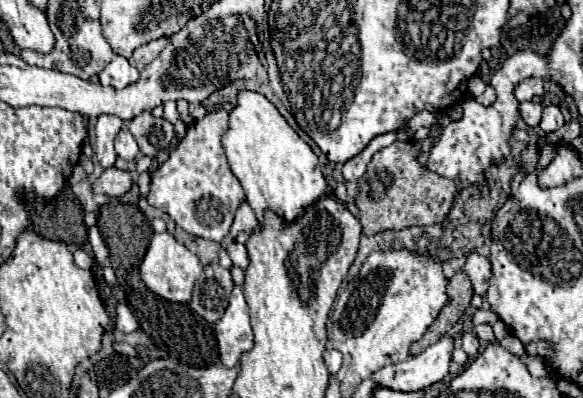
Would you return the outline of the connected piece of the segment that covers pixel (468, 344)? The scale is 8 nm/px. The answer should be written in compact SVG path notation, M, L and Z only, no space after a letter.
M463 332L461 340L463 340L461 346L463 346L463 350L469 354L469 358L471 358L471 360L477 358L477 354L479 354L479 340L477 340L477 336L471 334L471 332Z

